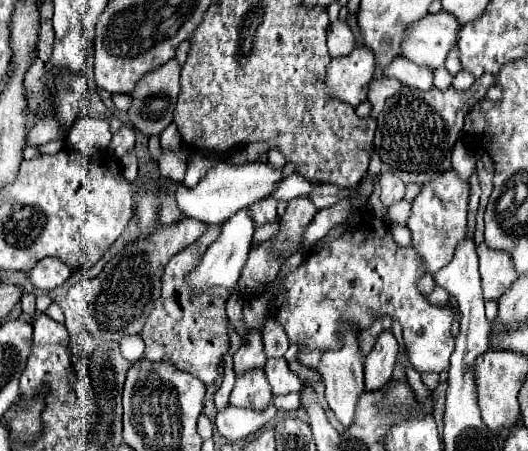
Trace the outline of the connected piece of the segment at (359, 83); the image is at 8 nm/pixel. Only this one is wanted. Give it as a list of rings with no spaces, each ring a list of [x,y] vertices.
[[[355,47],[349,55],[331,59],[325,73],[325,89],[333,99],[357,107],[367,99],[367,87],[373,75],[373,53],[367,47]]]

